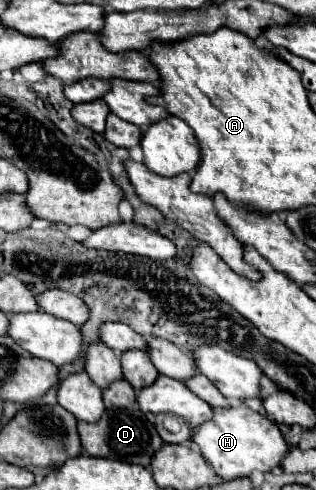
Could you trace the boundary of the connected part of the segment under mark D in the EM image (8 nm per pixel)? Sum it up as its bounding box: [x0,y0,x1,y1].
[78,407,164,467]

